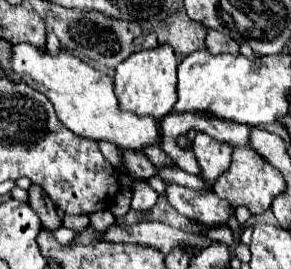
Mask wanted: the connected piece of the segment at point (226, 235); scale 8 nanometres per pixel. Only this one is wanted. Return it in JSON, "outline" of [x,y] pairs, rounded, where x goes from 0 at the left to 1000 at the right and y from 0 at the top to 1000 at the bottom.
{"outline":[[[766,840],[766,848],[718,848],[718,855],[704,862],[704,877],[725,885],[725,892],[759,892],[759,900],[773,900],[780,914],[808,907],[808,892],[814,892],[808,862],[801,862],[794,848],[780,848],[780,840]]]}

